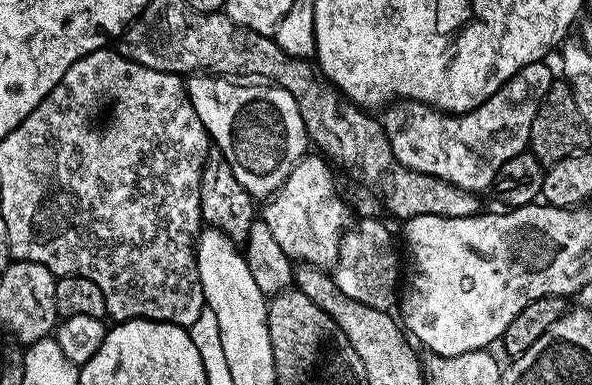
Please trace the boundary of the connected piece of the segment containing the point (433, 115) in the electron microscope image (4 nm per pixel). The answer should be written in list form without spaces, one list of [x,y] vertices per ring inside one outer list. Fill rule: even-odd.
[[[547,61],[531,62],[521,68],[494,96],[490,96],[478,108],[465,114],[445,114],[443,110],[435,110],[425,102],[409,102],[397,100],[383,111],[382,123],[394,156],[410,170],[441,178],[463,190],[483,192],[491,187],[492,181],[498,176],[498,168],[510,160],[510,156],[518,156],[529,149],[528,137],[534,124],[534,116],[540,111],[548,89],[552,86],[552,70]]]

